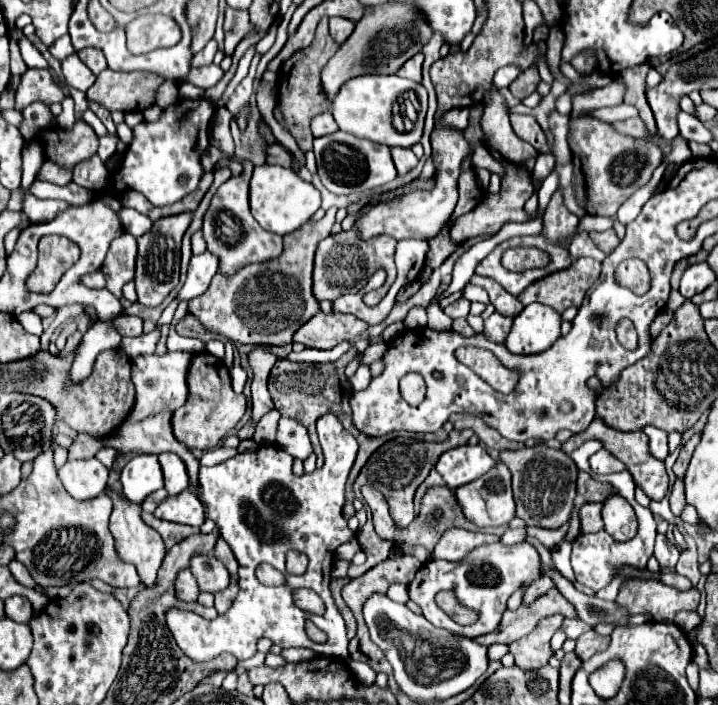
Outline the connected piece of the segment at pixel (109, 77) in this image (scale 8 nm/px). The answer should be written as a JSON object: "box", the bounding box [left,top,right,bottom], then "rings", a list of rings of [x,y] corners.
{"box":[86,68,162,112],"rings":[[[106,68],[98,74],[86,98],[110,112],[142,112],[154,104],[154,90],[162,82],[162,76],[150,72],[114,72]]]}

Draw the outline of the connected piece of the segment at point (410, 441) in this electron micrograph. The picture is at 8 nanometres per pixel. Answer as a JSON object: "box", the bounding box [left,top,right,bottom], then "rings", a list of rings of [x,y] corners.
{"box":[354,430,472,528],"rings":[[[452,430],[450,436],[444,440],[444,442],[424,442],[424,440],[416,440],[416,438],[392,438],[388,440],[386,444],[382,444],[370,458],[368,462],[364,464],[364,468],[360,470],[356,482],[354,482],[354,492],[356,492],[356,498],[362,498],[360,494],[360,488],[364,484],[370,484],[374,486],[376,490],[382,492],[382,496],[386,498],[388,502],[388,508],[390,508],[390,516],[394,520],[396,526],[400,528],[406,528],[412,518],[414,518],[414,506],[412,506],[412,498],[414,498],[414,492],[416,488],[426,480],[428,472],[434,468],[434,464],[438,462],[438,458],[450,450],[450,448],[456,448],[456,446],[464,446],[468,444],[468,440],[472,438],[472,430]]]}

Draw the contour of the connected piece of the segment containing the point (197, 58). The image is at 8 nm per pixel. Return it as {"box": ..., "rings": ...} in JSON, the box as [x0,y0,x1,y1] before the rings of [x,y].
{"box":[190,40,218,68],"rings":[[[210,40],[198,54],[192,56],[192,62],[190,62],[192,68],[200,68],[200,66],[208,66],[208,64],[212,64],[216,52],[218,52],[218,48],[216,48],[216,40]]]}

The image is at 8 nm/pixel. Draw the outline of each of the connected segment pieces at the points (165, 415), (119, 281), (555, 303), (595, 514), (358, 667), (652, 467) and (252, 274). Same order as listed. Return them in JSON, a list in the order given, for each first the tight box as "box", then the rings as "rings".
[{"box":[102,352,200,494],"rings":[[[166,352],[164,356],[138,356],[132,362],[132,382],[136,384],[136,404],[130,416],[124,420],[124,424],[114,432],[114,436],[108,436],[102,440],[104,446],[116,448],[118,452],[132,452],[134,454],[160,454],[160,452],[174,452],[186,460],[186,470],[190,472],[190,488],[194,494],[198,494],[198,468],[200,462],[194,458],[190,448],[186,448],[182,442],[176,440],[172,432],[172,414],[176,408],[180,408],[188,400],[188,384],[186,374],[188,366],[196,352]]]},{"box":[102,232,136,298],"rings":[[[128,232],[114,238],[106,254],[102,272],[108,280],[108,290],[117,298],[123,296],[124,284],[134,279],[136,263],[136,238]]]},{"box":[518,258,600,314],"rings":[[[576,258],[568,270],[550,274],[544,280],[530,284],[530,288],[526,288],[518,296],[518,300],[524,306],[528,306],[532,302],[546,304],[546,306],[554,308],[558,314],[562,314],[570,306],[580,308],[588,288],[598,280],[598,276],[600,276],[598,260]]]},{"box":[580,504,604,532],"rings":[[[586,504],[580,508],[582,532],[600,532],[604,528],[600,510],[602,510],[602,504]]]},{"box":[348,660,376,684],"rings":[[[350,660],[348,666],[350,666],[350,670],[354,672],[354,678],[356,678],[358,682],[362,682],[362,684],[374,684],[374,682],[376,682],[374,670],[372,670],[366,662],[354,662],[354,660]]]},{"box":[562,418,668,500],"rings":[[[594,418],[592,424],[586,428],[586,432],[578,432],[574,434],[564,446],[562,450],[566,454],[570,454],[572,450],[576,450],[578,446],[582,446],[584,440],[600,440],[604,444],[604,448],[614,454],[620,462],[626,464],[626,470],[632,474],[634,482],[638,488],[644,490],[644,494],[650,498],[650,500],[662,500],[668,492],[668,474],[666,474],[666,468],[664,468],[664,462],[662,460],[656,460],[654,456],[650,456],[648,452],[648,438],[644,432],[620,432],[620,430],[610,430],[600,418]]]},{"box":[190,206,336,346],"rings":[[[336,206],[326,210],[326,216],[318,222],[306,222],[298,232],[290,232],[284,236],[284,252],[274,258],[266,260],[260,264],[248,264],[246,268],[240,268],[236,274],[226,276],[226,274],[216,274],[210,288],[202,294],[190,300],[190,314],[194,314],[200,324],[220,336],[226,336],[232,342],[240,344],[254,344],[254,346],[286,346],[292,342],[294,332],[308,322],[314,314],[320,312],[318,300],[312,296],[312,264],[314,264],[314,252],[320,240],[324,240],[334,226],[334,216],[336,216]]]}]

